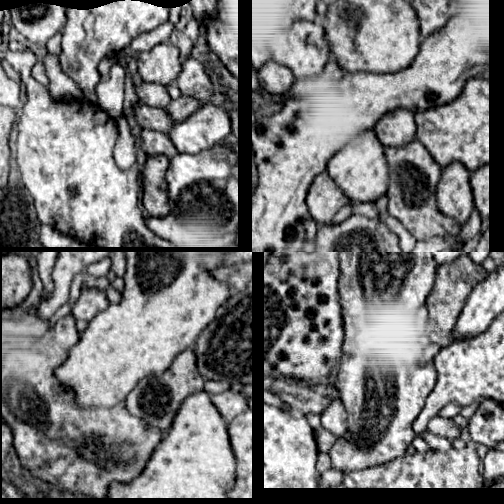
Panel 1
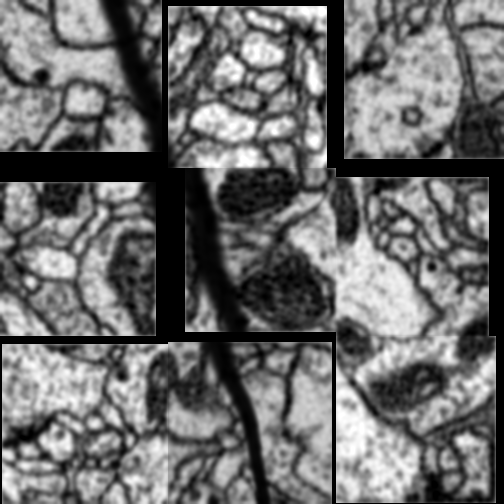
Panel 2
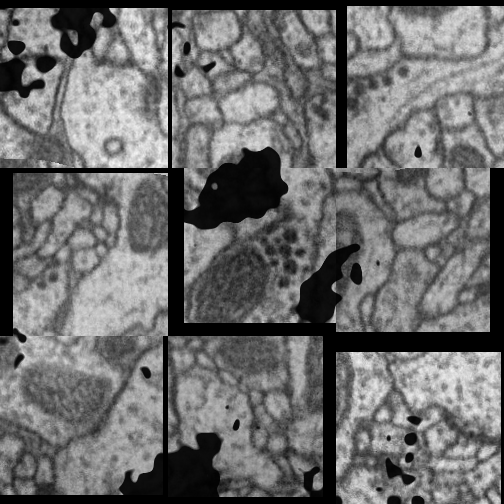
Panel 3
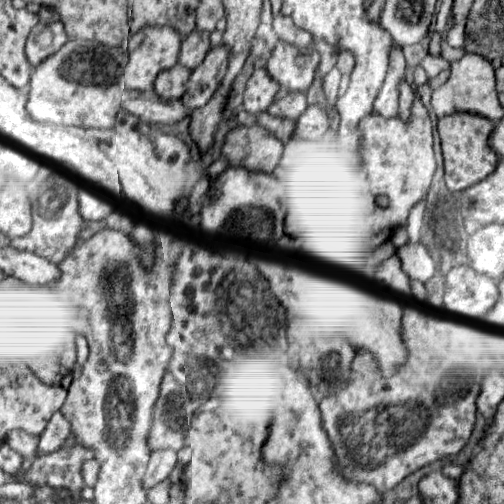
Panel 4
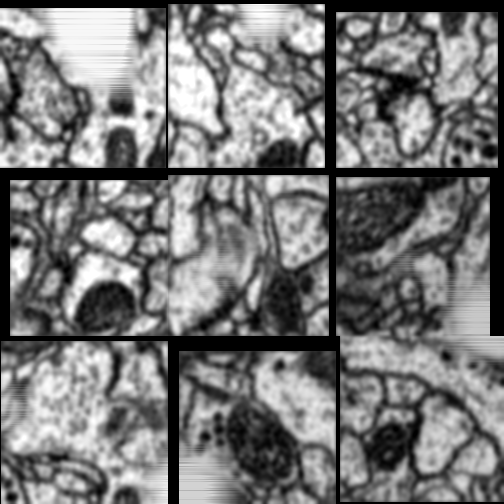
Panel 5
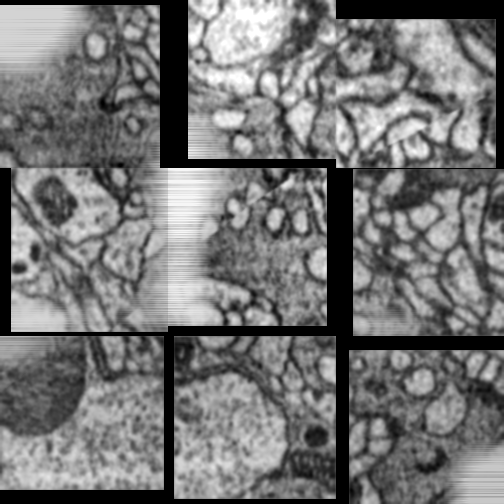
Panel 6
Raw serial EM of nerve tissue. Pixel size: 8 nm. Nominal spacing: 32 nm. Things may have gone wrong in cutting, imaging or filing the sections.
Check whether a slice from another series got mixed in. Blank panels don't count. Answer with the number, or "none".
6

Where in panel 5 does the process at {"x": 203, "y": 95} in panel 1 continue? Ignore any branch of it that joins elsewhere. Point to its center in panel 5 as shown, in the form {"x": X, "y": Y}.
{"x": 111, "y": 186}

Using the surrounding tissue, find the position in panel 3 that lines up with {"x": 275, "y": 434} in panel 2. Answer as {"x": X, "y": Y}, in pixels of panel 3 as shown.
{"x": 189, "y": 434}

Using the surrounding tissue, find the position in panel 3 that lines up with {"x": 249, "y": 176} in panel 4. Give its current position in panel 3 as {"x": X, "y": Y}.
{"x": 247, "y": 127}

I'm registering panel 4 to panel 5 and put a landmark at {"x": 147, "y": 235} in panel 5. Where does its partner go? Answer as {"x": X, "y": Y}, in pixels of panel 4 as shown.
{"x": 296, "y": 146}

